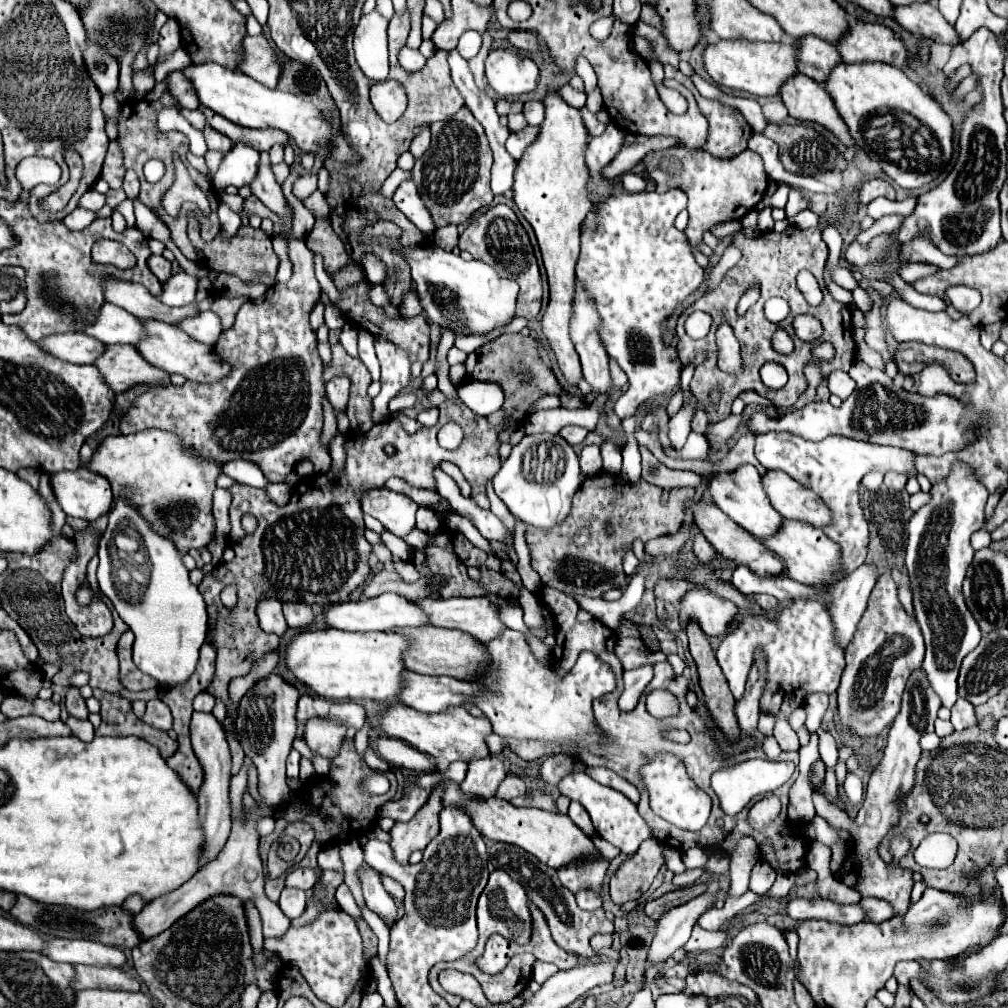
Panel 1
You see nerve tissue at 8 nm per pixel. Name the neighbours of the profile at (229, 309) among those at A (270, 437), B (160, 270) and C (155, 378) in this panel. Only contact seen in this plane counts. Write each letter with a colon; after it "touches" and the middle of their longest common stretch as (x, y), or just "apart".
A: touches (236, 315)
B: apart
C: apart

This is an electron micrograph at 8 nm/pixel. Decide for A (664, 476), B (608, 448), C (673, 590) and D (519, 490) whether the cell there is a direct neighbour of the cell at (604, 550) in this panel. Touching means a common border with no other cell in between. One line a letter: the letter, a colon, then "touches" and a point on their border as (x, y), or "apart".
A: touches (670, 487)
B: touches (608, 473)
C: apart
D: touches (564, 519)

